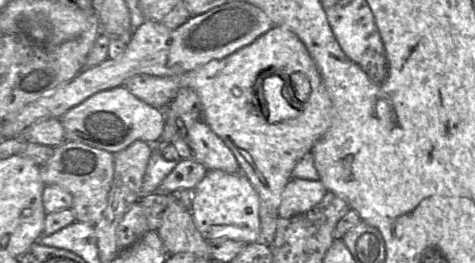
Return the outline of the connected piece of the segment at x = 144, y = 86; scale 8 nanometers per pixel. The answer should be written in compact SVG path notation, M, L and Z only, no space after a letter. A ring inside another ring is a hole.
M273 26L251 44L244 46L231 55L223 59L212 60L183 75L156 77L141 74L131 77L124 85L138 99L161 110L164 110L170 104L180 89L191 88L196 91L202 104L202 119L233 152L240 166L240 171L248 178L258 194L262 241L269 245L276 233L281 194L292 178L294 167L306 153L311 152L315 143L330 127L332 120L330 96L316 63L300 38L288 28ZM294 73L303 74L309 83L309 96L303 104L300 104L297 98L296 78L299 76L293 75ZM272 75L279 75L285 82L288 82L288 88L287 86L285 88L287 99L294 101L296 104L295 109L300 107L300 113L296 118L287 119L281 123L270 123L268 121L269 113L259 95L262 82Z

